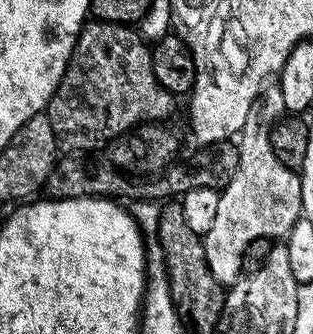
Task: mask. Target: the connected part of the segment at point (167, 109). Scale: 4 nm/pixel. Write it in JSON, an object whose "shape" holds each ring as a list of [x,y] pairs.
{"shape":[[[87,21],[78,33],[78,43],[70,53],[64,76],[50,98],[50,105],[44,111],[52,124],[54,135],[67,151],[82,152],[90,148],[86,146],[102,148],[125,130],[135,129],[147,122],[169,119],[166,117],[173,112],[176,98],[156,80],[151,51],[137,29],[115,22]]]}

